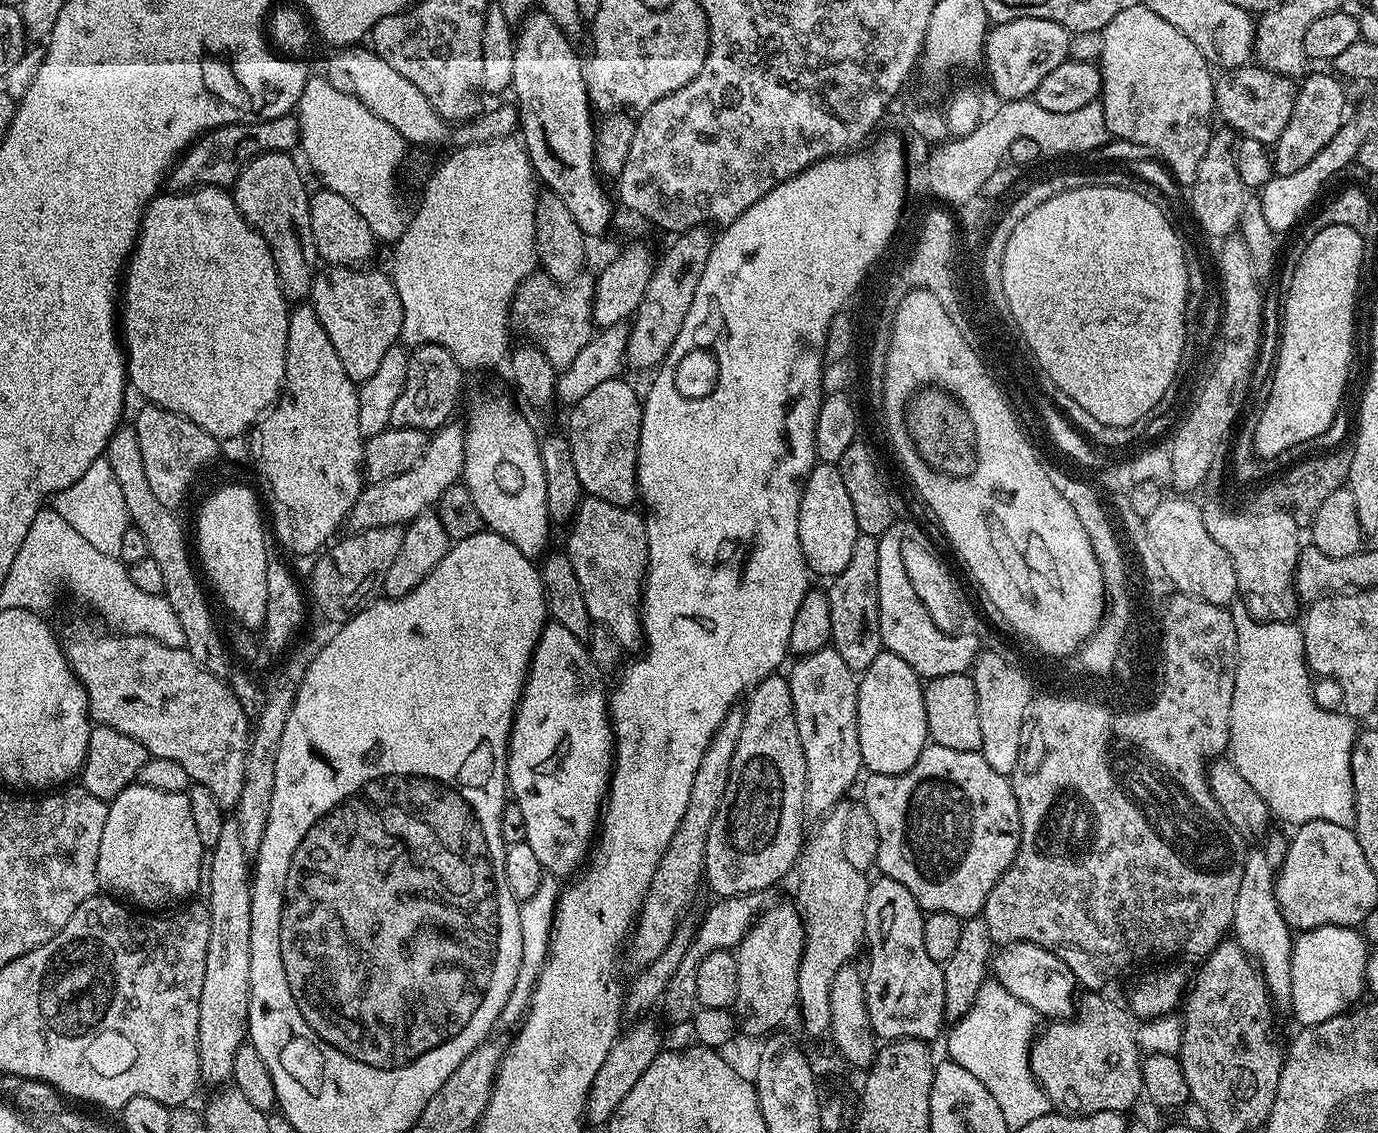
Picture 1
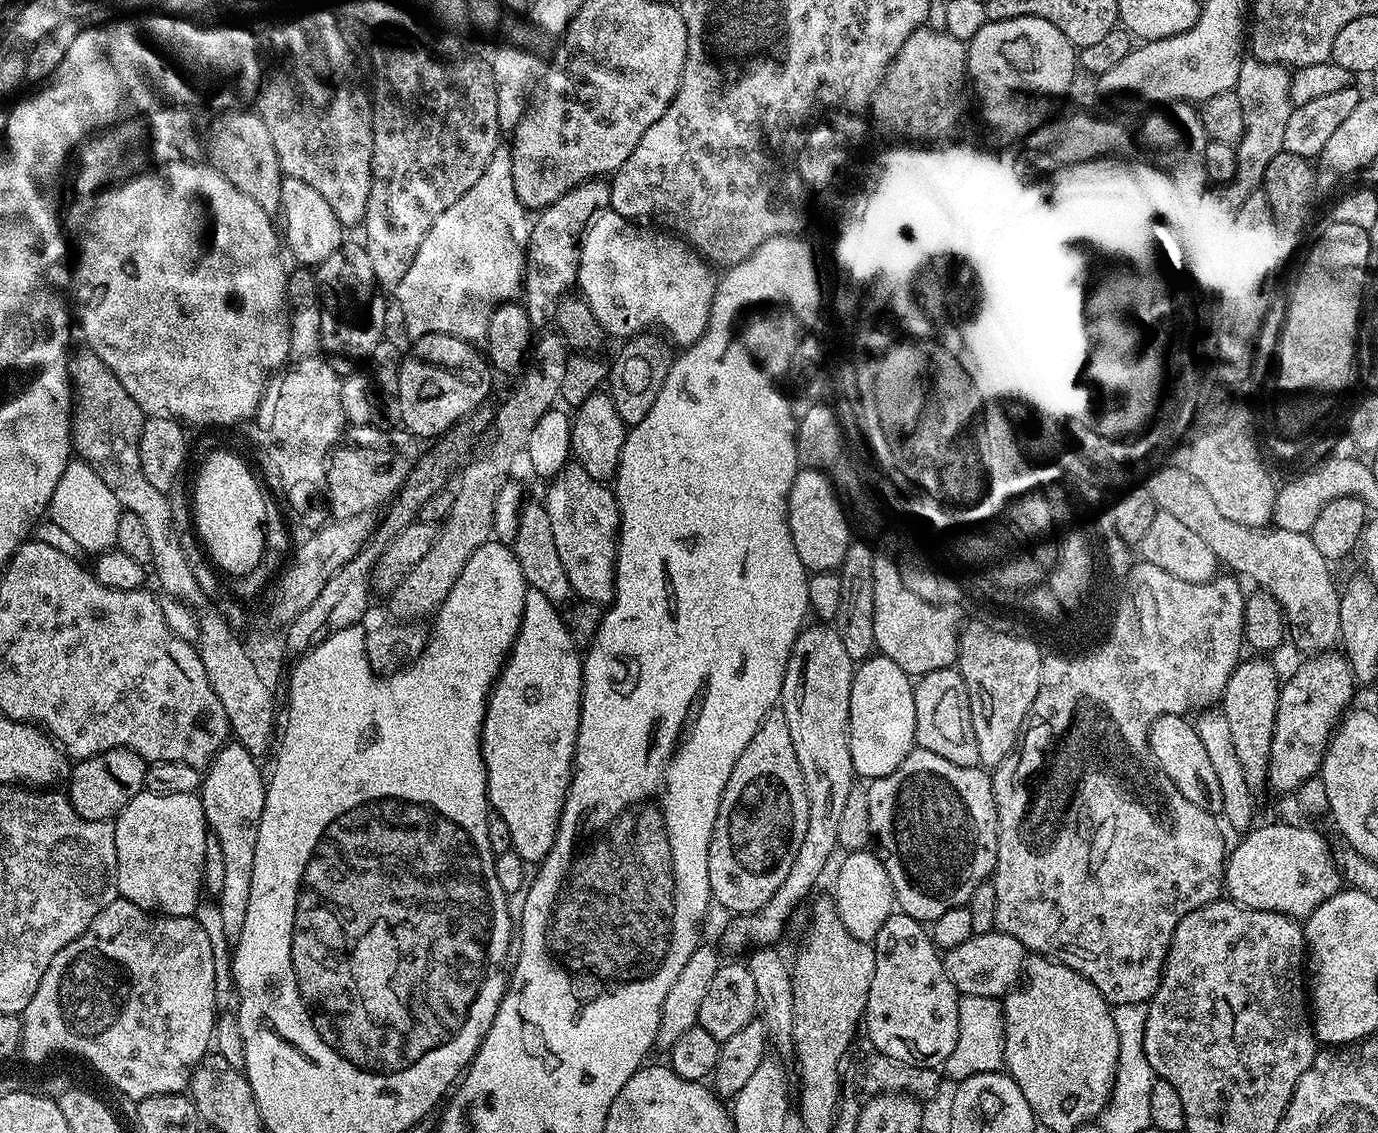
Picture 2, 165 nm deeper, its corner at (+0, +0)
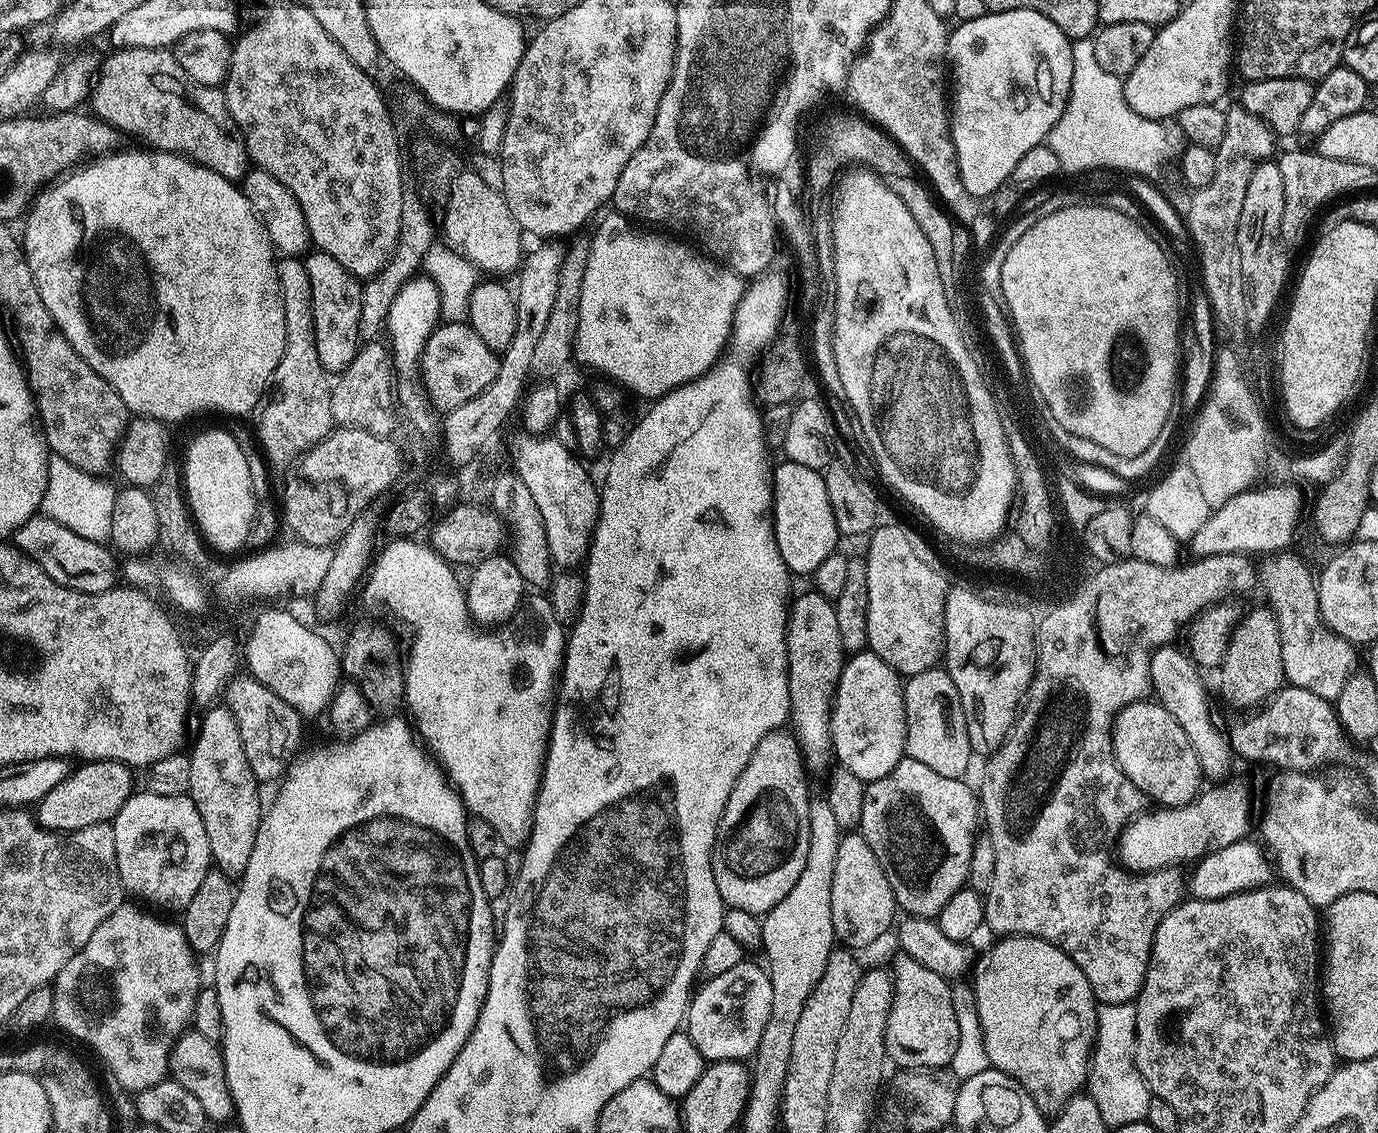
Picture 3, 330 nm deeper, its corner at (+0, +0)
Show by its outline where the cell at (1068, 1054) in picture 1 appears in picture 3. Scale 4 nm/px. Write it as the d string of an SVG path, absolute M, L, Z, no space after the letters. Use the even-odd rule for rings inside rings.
M1006 936L995 942L997 944L989 952L978 956L974 964L974 971L970 976L974 1002L978 1010L978 1022L982 1022L982 1042L986 1042L986 1058L989 1065L997 1072L1006 1074L1011 1080L1018 1082L1018 1086L1022 1086L1022 1090L1026 1090L1026 1094L1030 1094L1034 1106L1038 1106L1040 1112L1055 1114L1071 1096L1077 1095L1085 1087L1088 1079L1088 1061L1092 1058L1092 1046L1096 1034L1096 1009L1098 1007L1096 995L1090 990L1090 982L1086 982L1086 974L1082 974L1080 967L1058 946L1033 936Z

